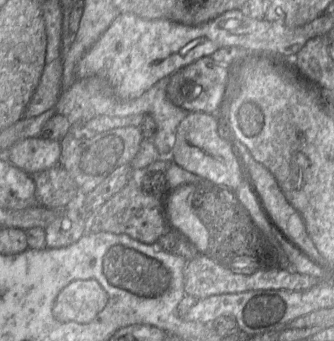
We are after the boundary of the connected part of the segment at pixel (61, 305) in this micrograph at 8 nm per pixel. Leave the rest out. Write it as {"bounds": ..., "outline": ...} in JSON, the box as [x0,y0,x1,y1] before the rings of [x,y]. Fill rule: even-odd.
{"bounds":[53,279,108,323],"outline":[[[95,279],[75,280],[65,286],[53,304],[53,315],[61,322],[88,323],[103,310],[108,294]]]}

